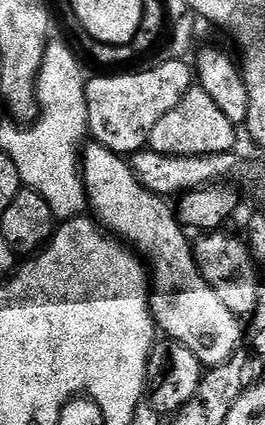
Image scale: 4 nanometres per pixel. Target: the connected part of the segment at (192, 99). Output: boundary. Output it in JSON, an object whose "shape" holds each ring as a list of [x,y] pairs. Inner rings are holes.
{"shape":[[[199,86],[193,88],[185,94],[182,102],[174,106],[150,130],[150,138],[147,147],[158,154],[167,156],[205,156],[206,154],[222,154],[232,152],[236,144],[237,125],[234,125],[222,114],[213,98],[206,94],[206,90]]]}

